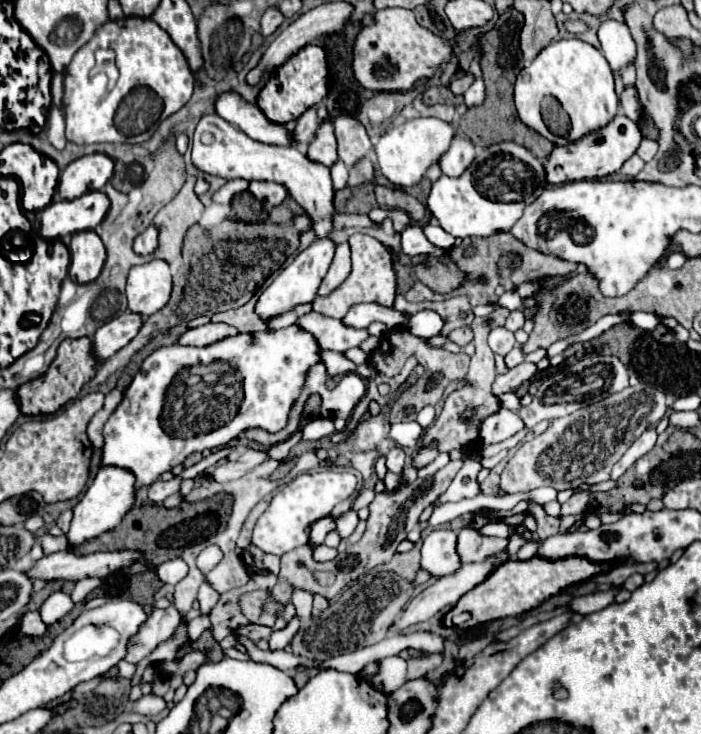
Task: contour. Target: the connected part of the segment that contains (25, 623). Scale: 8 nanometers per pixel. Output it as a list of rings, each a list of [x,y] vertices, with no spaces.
[[[25,612],[21,624],[19,624],[19,632],[17,638],[25,638],[25,636],[41,636],[45,634],[47,626],[41,622],[39,612]]]

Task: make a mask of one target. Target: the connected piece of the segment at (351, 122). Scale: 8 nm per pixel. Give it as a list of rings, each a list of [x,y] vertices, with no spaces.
[[[339,116],[333,120],[333,126],[339,144],[339,158],[347,164],[347,168],[371,152],[367,130],[355,116]]]

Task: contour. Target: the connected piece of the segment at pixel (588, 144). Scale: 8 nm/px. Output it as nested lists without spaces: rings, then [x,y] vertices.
[[[619,114],[615,116],[607,126],[599,128],[597,132],[591,132],[575,142],[569,142],[565,146],[553,146],[553,152],[545,158],[543,168],[547,172],[545,182],[547,184],[561,184],[561,182],[573,182],[573,180],[591,180],[591,178],[603,178],[613,172],[617,172],[637,150],[641,142],[641,132],[633,120]]]

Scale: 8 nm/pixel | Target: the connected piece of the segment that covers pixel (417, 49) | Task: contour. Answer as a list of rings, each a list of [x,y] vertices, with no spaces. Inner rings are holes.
[[[383,8],[375,12],[375,24],[359,32],[353,46],[353,72],[363,88],[373,92],[405,92],[417,80],[437,76],[451,58],[451,46],[441,36],[421,28],[413,10]]]

